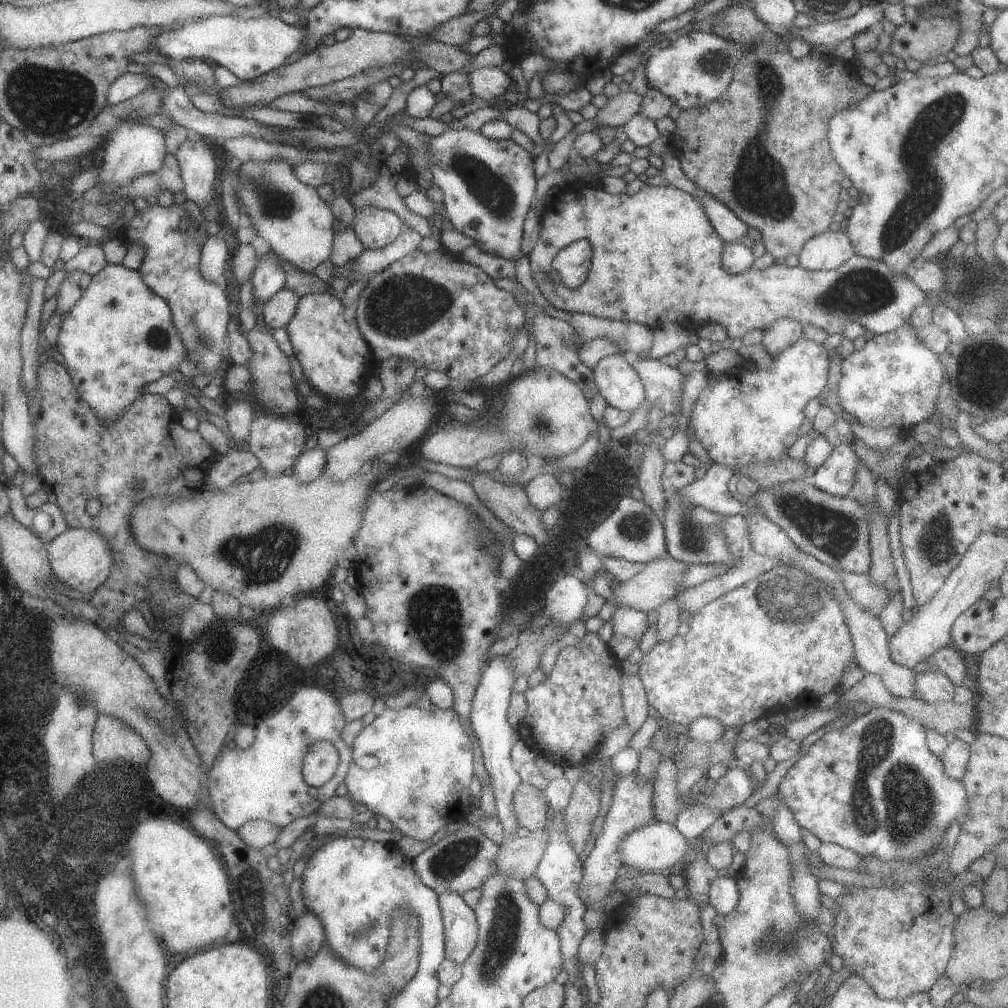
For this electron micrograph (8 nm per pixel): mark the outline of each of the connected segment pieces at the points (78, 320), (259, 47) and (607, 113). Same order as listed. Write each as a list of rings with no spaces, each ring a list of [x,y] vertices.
[[[108,263],[100,272],[91,275],[90,284],[88,285],[88,288],[84,290],[84,294],[80,296],[80,298],[74,303],[74,306],[71,306],[71,309],[65,314],[58,333],[56,345],[59,352],[64,356],[63,364],[67,367],[72,384],[75,386],[80,398],[90,406],[95,412],[95,415],[98,415],[103,420],[105,425],[111,425],[122,414],[122,411],[127,409],[129,404],[132,404],[132,401],[136,400],[136,398],[142,394],[141,388],[145,384],[158,380],[161,376],[168,375],[173,368],[178,370],[180,362],[184,359],[188,359],[183,342],[177,335],[177,330],[174,328],[168,303],[146,286],[138,269],[134,270],[127,268],[122,265],[122,263]]]
[[[266,14],[266,16],[257,19],[243,19],[242,17],[233,17],[232,15],[226,15],[226,16],[214,16],[214,17],[203,18],[200,19],[199,21],[194,21],[192,23],[179,26],[178,28],[161,32],[159,36],[156,37],[151,42],[151,50],[146,50],[146,51],[154,50],[154,52],[158,52],[158,54],[162,54],[162,56],[165,56],[166,58],[175,61],[183,61],[184,59],[202,59],[205,62],[208,62],[209,64],[215,67],[218,65],[224,66],[224,68],[228,68],[228,70],[230,70],[230,72],[232,72],[232,74],[234,74],[236,78],[240,78],[242,82],[248,82],[248,81],[253,81],[255,78],[262,76],[264,73],[267,73],[268,71],[278,68],[280,65],[286,64],[285,60],[293,52],[296,52],[298,49],[301,49],[302,41],[305,41],[305,27],[298,28],[298,26],[284,23],[284,21],[271,17],[269,14]]]
[[[631,90],[608,99],[608,103],[598,111],[594,119],[598,128],[593,132],[598,132],[600,127],[608,126],[617,129],[622,126],[639,112],[642,99],[643,97]]]

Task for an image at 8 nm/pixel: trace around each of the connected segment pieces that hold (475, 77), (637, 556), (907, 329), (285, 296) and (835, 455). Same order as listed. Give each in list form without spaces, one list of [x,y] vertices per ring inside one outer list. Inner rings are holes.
[[[483,67],[468,75],[472,96],[478,96],[488,102],[503,94],[512,81],[509,74],[498,67]]]
[[[623,497],[614,510],[587,535],[586,542],[590,550],[604,557],[616,557],[637,563],[649,563],[668,555],[665,550],[665,530],[657,514],[644,501],[633,497]]]
[[[909,320],[900,328],[875,335],[866,341],[860,350],[855,350],[843,358],[840,364],[840,380],[834,385],[834,390],[838,395],[838,402],[843,412],[856,416],[858,423],[875,429],[904,427],[905,431],[909,431],[919,422],[928,422],[937,407],[937,398],[944,379],[945,366],[939,355],[933,353],[919,340],[915,327]]]
[[[280,289],[262,308],[262,318],[271,330],[285,326],[300,297],[290,289]]]
[[[850,444],[838,445],[820,468],[803,479],[837,497],[846,497],[856,480],[859,458]]]

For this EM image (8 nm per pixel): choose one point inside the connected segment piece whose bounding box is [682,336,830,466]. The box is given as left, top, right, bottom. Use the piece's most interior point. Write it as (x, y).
(752, 415)

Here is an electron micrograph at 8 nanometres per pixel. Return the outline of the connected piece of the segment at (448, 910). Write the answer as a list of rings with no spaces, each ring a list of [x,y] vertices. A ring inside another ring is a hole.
[[[454,893],[439,896],[445,936],[445,958],[463,963],[477,941],[478,923],[473,908]]]

